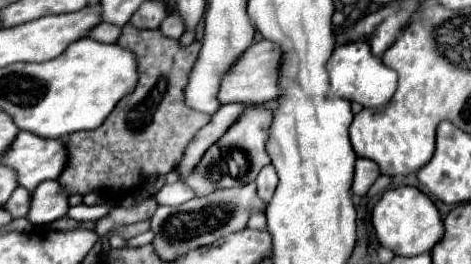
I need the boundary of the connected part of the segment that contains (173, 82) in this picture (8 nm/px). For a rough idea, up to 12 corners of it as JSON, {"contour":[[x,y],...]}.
{"contour":[[127,23],[141,77],[69,135],[69,195],[119,199],[177,167],[211,119],[183,103],[201,49]]}

